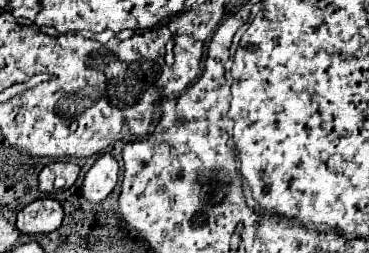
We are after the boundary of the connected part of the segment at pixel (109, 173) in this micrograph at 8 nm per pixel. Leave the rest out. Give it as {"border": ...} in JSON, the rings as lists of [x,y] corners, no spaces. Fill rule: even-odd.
{"border":[[[111,153],[101,155],[87,171],[83,181],[83,197],[91,203],[101,203],[117,185],[119,165]]]}

